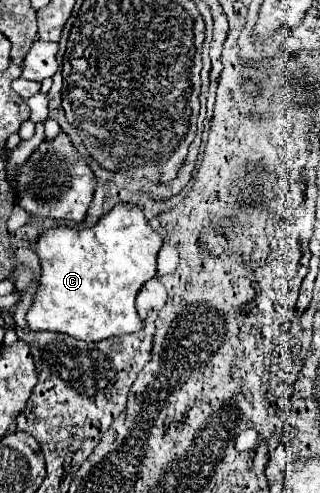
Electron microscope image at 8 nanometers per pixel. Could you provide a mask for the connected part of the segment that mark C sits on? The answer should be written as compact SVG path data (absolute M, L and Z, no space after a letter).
M117 205L103 215L97 225L89 229L55 227L47 229L33 243L33 251L41 263L39 287L33 303L27 311L27 325L31 331L57 331L81 341L103 341L109 337L137 333L143 323L135 311L135 295L157 273L157 253L163 245L163 237L149 227L141 207Z

